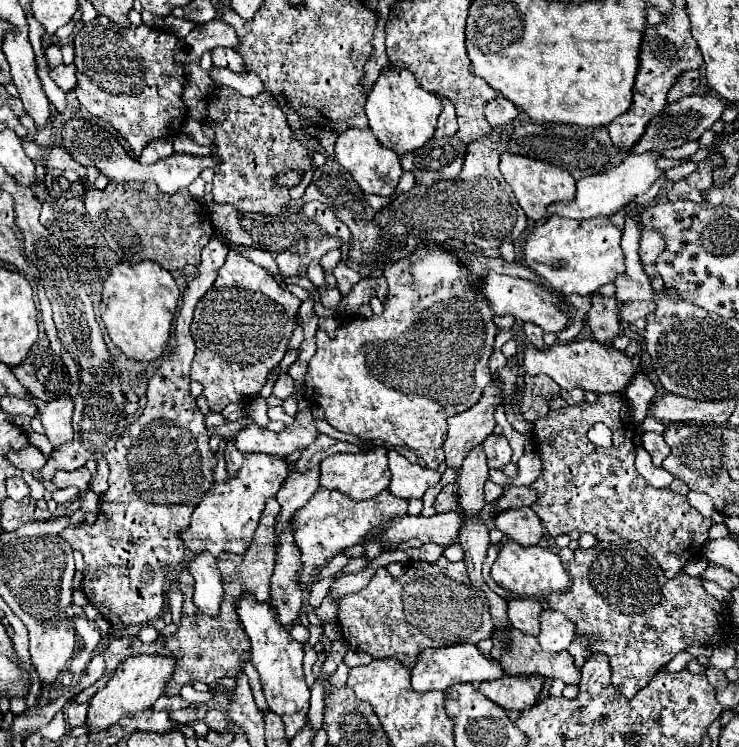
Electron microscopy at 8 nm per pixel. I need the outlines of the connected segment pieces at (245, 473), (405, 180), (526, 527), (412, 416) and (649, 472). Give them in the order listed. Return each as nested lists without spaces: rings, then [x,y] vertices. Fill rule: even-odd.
[[[234,436],[226,444],[226,470],[230,476],[226,482],[216,482],[206,496],[202,496],[198,508],[192,512],[190,528],[182,532],[182,540],[190,552],[210,552],[218,556],[222,552],[244,554],[250,546],[260,514],[268,498],[274,498],[278,488],[292,472],[292,464],[282,456],[246,454],[234,448]]]
[[[403,172],[399,184],[394,192],[394,196],[402,193],[407,193],[415,184],[414,174],[412,172]]]
[[[528,506],[498,514],[494,524],[500,532],[504,532],[508,538],[512,538],[522,546],[536,546],[544,536],[542,522]]]
[[[436,244],[418,246],[410,256],[384,266],[384,278],[388,282],[388,296],[386,296],[386,302],[384,302],[384,312],[380,316],[348,320],[348,322],[340,324],[332,336],[326,334],[324,330],[318,330],[318,334],[316,334],[318,350],[316,350],[314,358],[310,360],[310,366],[308,366],[308,372],[306,372],[304,398],[308,402],[320,404],[324,408],[326,420],[328,420],[328,424],[332,428],[336,428],[340,432],[354,434],[354,436],[358,436],[362,440],[374,438],[374,440],[388,442],[390,446],[408,448],[428,468],[436,470],[438,464],[444,460],[442,444],[446,440],[446,420],[448,420],[448,416],[454,416],[454,414],[460,414],[460,412],[472,408],[480,400],[482,390],[492,382],[492,372],[488,368],[488,358],[494,352],[494,338],[498,334],[498,328],[494,324],[494,312],[492,312],[490,304],[486,304],[486,298],[482,298],[482,292],[478,292],[478,288],[482,286],[482,276],[472,274],[464,264],[460,264],[460,260],[452,252],[446,252],[446,250]]]
[[[638,448],[635,459],[636,470],[640,472],[640,476],[654,488],[668,488],[670,482],[674,480],[664,468],[656,468],[652,462],[650,462],[650,456],[646,454],[644,448]]]

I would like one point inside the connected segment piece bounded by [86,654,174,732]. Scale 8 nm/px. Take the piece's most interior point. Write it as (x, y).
(139, 681)

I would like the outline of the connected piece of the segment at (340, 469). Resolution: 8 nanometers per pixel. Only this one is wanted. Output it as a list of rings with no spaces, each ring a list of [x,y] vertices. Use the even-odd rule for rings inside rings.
[[[384,446],[366,450],[366,452],[356,452],[356,454],[334,454],[322,460],[322,466],[320,466],[320,486],[328,490],[344,492],[352,500],[372,498],[374,494],[380,494],[382,490],[386,490],[388,482],[390,482],[390,468],[388,468]]]

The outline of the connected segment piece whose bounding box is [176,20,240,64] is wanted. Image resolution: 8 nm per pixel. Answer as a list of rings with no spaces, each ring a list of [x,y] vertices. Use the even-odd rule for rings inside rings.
[[[212,20],[204,26],[194,28],[186,38],[178,40],[176,46],[176,62],[178,64],[190,64],[194,60],[200,60],[200,56],[206,50],[214,50],[216,46],[228,46],[236,48],[240,44],[236,30],[220,20]]]

